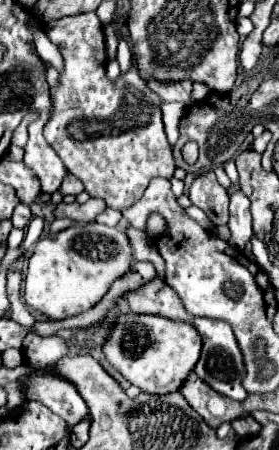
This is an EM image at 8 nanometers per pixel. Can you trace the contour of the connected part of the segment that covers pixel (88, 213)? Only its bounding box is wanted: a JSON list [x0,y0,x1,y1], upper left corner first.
[59,198,105,224]

